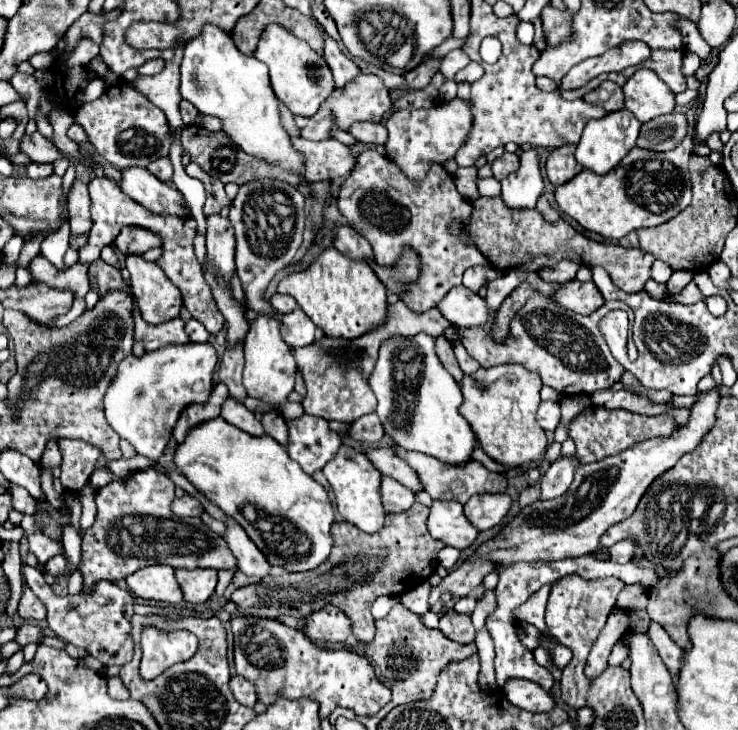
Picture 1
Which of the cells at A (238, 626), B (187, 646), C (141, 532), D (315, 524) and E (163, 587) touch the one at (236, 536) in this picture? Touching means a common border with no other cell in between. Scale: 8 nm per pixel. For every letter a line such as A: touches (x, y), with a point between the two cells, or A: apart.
A: apart
B: apart
C: touches (231, 550)
D: touches (252, 541)
E: apart

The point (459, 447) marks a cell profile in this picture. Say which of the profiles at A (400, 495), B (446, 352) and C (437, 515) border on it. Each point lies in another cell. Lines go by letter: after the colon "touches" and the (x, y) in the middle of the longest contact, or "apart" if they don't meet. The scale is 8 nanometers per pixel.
A: apart
B: touches (443, 365)
C: apart

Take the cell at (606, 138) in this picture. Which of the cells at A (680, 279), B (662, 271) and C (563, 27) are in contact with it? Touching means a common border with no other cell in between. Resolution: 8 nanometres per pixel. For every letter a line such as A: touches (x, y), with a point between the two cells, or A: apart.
A: apart
B: apart
C: apart

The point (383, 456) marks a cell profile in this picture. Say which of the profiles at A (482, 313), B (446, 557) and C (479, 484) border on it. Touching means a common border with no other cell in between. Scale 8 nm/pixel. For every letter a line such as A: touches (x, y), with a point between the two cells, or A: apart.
A: apart
B: apart
C: touches (410, 466)

